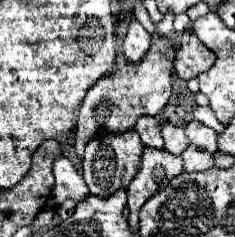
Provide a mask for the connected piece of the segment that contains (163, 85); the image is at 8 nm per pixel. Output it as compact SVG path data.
M152 33L152 45L140 63L124 61L116 67L114 73L98 79L88 89L76 123L76 153L80 159L84 155L84 145L94 131L102 127L106 127L108 131L126 131L134 127L140 115L158 115L158 111L168 103L172 95L170 75L174 65L174 53L176 47L170 43L168 37Z

